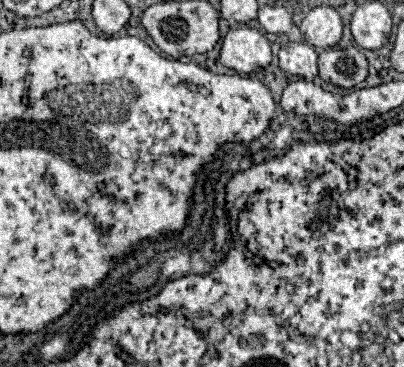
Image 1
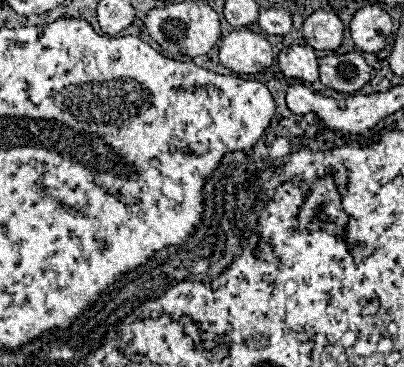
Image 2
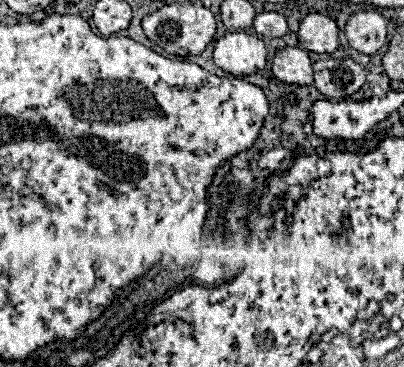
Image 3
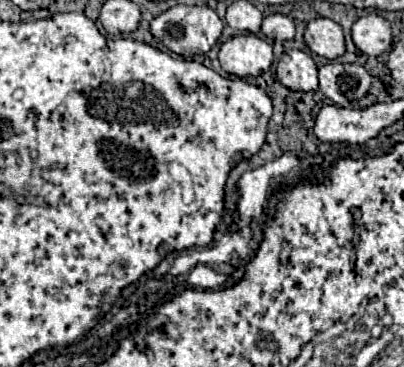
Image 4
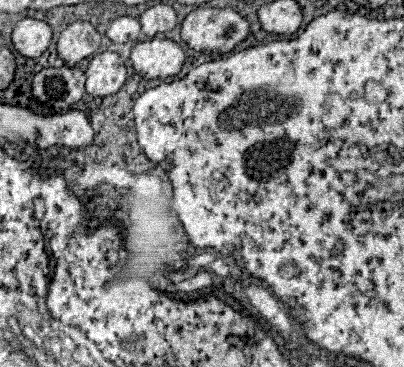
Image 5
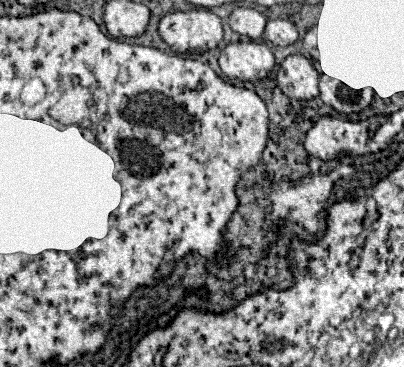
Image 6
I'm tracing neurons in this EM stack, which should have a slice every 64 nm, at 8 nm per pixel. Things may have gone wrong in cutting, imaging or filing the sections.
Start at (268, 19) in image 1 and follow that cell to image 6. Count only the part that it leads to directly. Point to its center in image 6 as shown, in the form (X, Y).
(281, 33)

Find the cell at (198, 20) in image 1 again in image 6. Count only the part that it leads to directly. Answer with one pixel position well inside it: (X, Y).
(199, 31)

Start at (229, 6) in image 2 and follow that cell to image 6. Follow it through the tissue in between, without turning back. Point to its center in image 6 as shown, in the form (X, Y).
(247, 22)

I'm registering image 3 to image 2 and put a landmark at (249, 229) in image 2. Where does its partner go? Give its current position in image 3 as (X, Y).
(244, 230)

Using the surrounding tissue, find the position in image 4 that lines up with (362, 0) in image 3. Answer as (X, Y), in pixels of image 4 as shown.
(367, 0)

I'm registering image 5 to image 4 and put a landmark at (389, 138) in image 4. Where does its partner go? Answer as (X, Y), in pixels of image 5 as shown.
(14, 138)

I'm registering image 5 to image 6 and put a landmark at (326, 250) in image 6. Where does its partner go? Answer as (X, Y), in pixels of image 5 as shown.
(77, 250)

